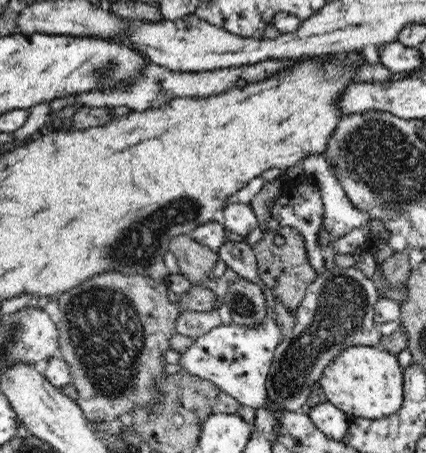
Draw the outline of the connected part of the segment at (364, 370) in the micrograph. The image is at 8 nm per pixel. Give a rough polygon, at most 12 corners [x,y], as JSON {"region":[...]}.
{"region":[[379,346],[323,371],[329,403],[375,421],[399,411],[404,368]]}

